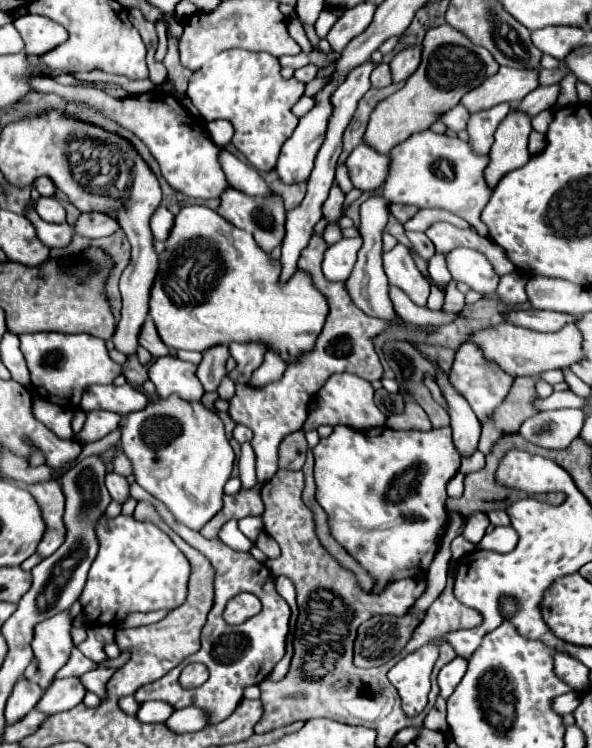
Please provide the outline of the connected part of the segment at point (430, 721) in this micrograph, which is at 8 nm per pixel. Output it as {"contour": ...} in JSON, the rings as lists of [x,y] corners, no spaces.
{"contour":[[[438,695],[434,707],[430,709],[430,713],[424,719],[424,727],[432,729],[432,731],[448,731],[448,723],[446,723],[446,701]]]}

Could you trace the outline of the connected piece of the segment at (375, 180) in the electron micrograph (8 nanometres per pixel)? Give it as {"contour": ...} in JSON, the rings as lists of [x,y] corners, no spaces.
{"contour":[[[360,143],[346,161],[350,179],[356,189],[374,193],[378,191],[390,173],[390,155],[374,151],[368,143]]]}

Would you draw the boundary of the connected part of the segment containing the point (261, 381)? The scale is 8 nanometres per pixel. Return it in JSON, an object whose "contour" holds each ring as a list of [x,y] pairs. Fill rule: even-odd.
{"contour":[[[266,351],[264,363],[252,373],[252,379],[248,381],[248,387],[256,389],[256,387],[264,387],[268,383],[274,383],[284,375],[284,369],[286,369],[286,363],[282,363],[276,353]]]}

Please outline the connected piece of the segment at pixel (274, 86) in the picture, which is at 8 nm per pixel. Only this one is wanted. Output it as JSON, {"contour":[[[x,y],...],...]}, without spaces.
{"contour":[[[230,49],[194,71],[186,93],[204,121],[228,119],[232,123],[232,145],[250,161],[252,167],[258,171],[272,171],[276,167],[280,147],[298,125],[298,117],[292,113],[292,107],[304,95],[304,83],[294,77],[284,79],[280,75],[278,59],[270,53]]]}

